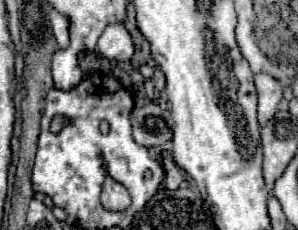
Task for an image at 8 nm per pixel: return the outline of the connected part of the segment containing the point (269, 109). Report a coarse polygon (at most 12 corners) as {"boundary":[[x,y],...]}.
{"boundary":[[268,73],[254,75],[258,121],[276,113],[282,85]]}

